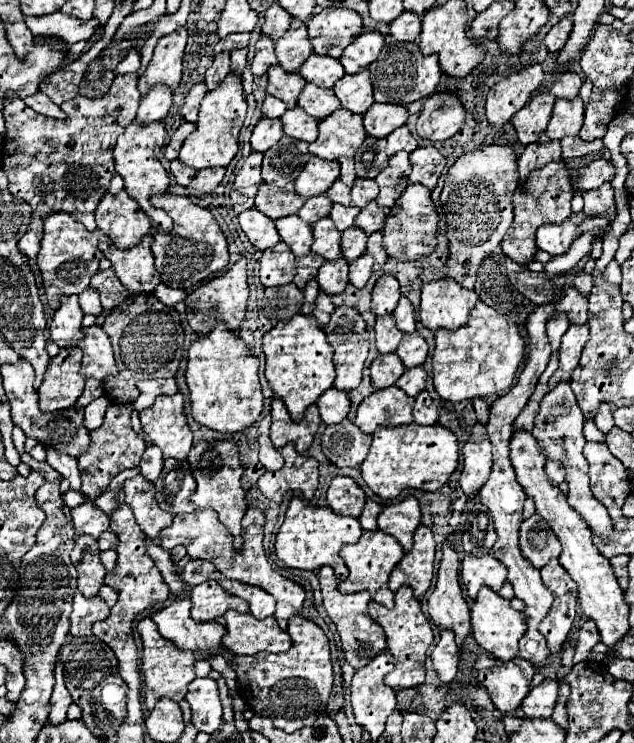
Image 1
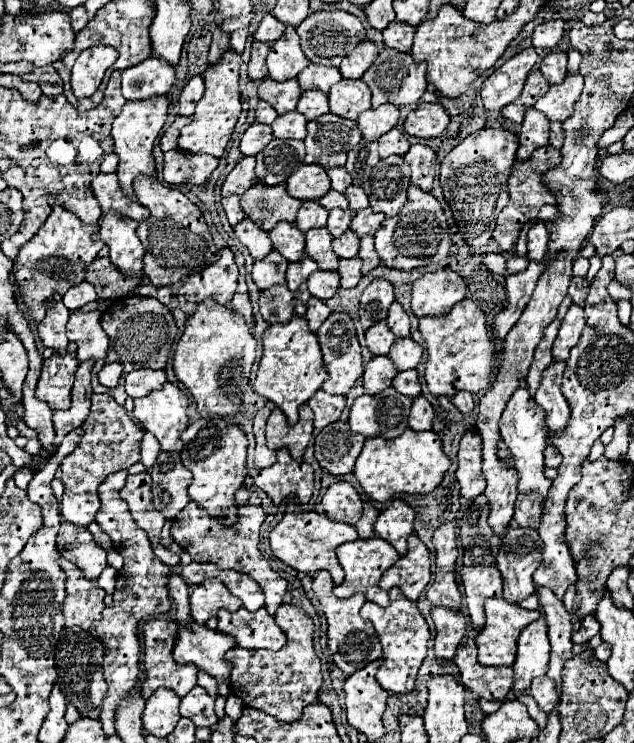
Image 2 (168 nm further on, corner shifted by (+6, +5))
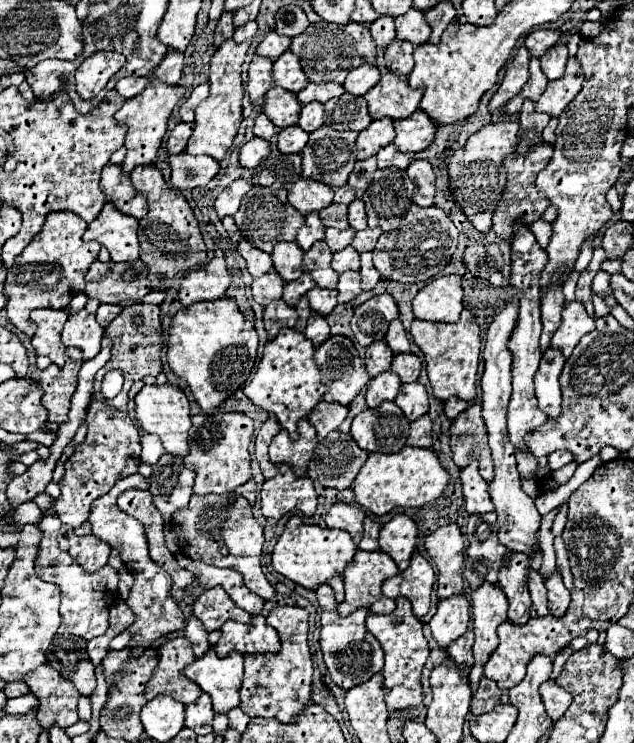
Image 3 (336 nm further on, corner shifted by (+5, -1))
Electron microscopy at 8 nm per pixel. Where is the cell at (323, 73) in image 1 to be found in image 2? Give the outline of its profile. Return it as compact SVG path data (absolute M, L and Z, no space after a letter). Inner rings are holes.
M309 65L305 67L299 75L297 75L297 81L301 85L303 91L309 91L309 89L321 89L325 93L329 93L331 85L339 83L341 81L341 73L337 67L323 67L323 65Z

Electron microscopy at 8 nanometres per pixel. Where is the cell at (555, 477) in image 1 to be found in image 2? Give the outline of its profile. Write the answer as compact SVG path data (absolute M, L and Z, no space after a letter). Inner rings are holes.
M553 445L545 447L545 465L555 467L555 469L561 465L561 453Z

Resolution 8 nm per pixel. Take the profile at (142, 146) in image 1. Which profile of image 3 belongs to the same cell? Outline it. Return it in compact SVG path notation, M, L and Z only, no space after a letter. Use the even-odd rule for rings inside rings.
M154 83L150 89L146 89L146 93L140 93L138 97L128 99L120 111L116 111L114 119L122 125L126 125L126 159L122 163L122 171L126 175L130 175L134 171L134 167L138 165L152 165L158 153L158 147L162 145L162 139L166 135L166 123L168 117L174 109L174 105L180 101L180 97L184 95L184 89L180 85L162 85L162 83Z

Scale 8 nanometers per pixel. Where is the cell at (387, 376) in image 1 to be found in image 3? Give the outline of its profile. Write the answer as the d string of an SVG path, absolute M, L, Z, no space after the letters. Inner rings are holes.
M384 371L368 381L366 389L366 403L368 407L378 407L382 401L392 401L398 395L400 377L392 371Z

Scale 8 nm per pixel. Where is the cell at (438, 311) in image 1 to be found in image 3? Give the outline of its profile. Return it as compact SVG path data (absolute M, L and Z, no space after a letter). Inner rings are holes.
M446 275L430 281L412 301L414 317L424 321L458 321L462 313L462 285L458 275Z

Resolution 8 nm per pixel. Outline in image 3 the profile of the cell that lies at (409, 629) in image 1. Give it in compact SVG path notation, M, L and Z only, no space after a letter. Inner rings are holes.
M406 597L396 599L396 609L390 615L376 615L370 613L366 617L366 629L380 641L384 649L384 689L386 689L386 705L390 711L394 709L406 709L406 707L416 707L422 703L422 685L420 685L420 675L422 667L428 659L430 647L428 641L422 635L422 621L412 613L410 601Z

